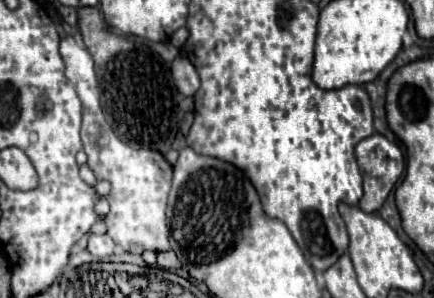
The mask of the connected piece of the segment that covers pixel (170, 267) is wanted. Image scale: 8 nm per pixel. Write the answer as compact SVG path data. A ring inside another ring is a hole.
M159 251L157 253L157 265L167 269L167 271L177 271L181 265L179 265L179 259L173 251Z

